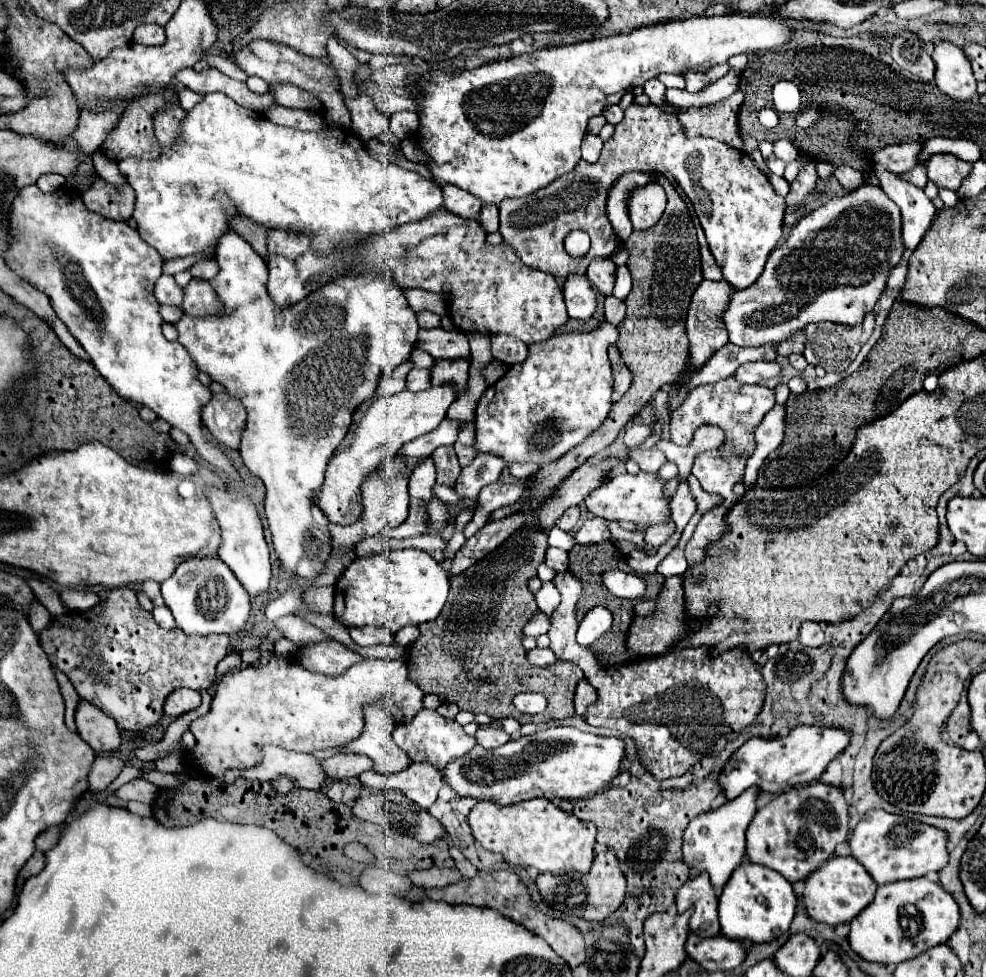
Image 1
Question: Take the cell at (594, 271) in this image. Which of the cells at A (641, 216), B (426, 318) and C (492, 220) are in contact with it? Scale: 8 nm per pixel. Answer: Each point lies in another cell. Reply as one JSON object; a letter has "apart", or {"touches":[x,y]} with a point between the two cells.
{"A":"apart","B":"apart","C":"apart"}

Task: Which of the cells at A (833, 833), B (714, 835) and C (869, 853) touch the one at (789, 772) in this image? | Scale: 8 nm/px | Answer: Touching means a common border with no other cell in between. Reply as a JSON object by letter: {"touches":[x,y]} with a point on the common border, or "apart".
{"A":{"touches":[797,786]},"B":{"touches":[743,792]},"C":"apart"}

